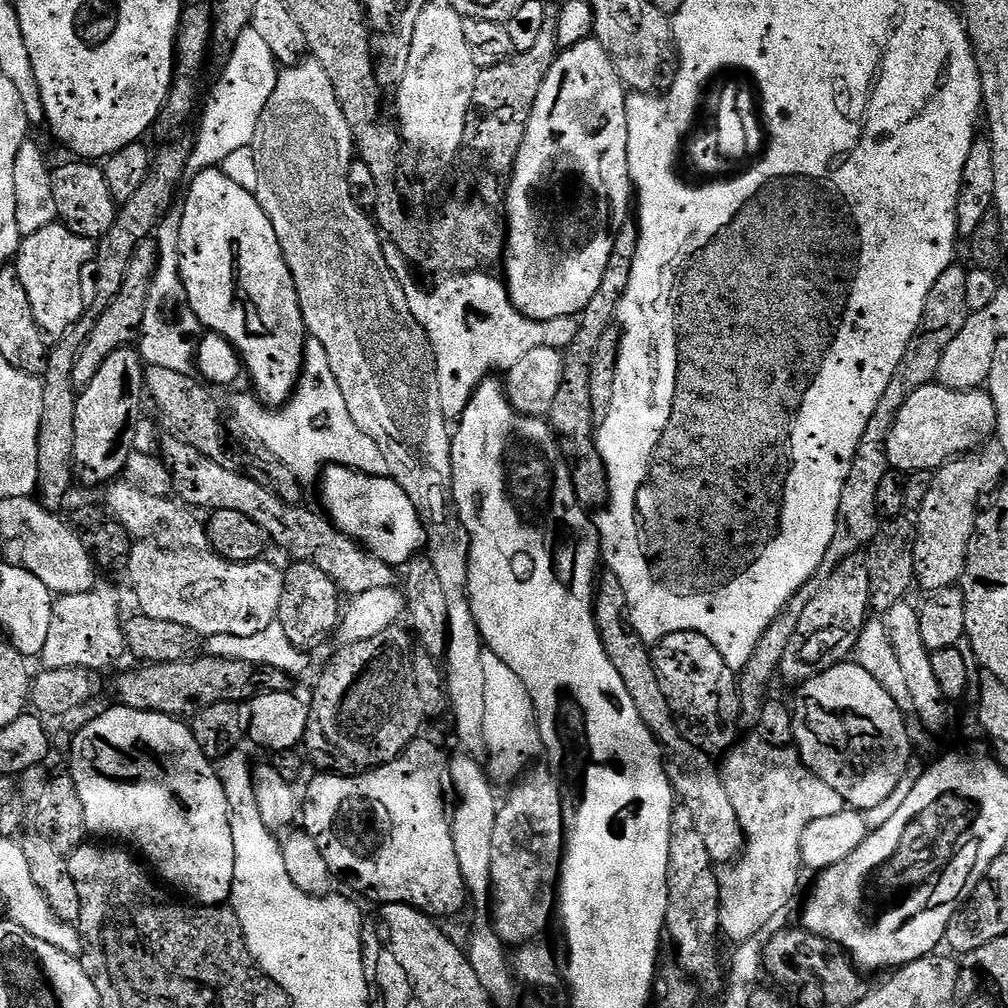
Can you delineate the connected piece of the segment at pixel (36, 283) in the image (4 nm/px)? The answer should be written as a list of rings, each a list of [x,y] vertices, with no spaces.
[[[54,223],[23,237],[20,250],[14,257],[14,267],[22,286],[26,286],[26,298],[30,298],[30,310],[34,310],[36,325],[48,338],[59,338],[82,318],[84,301],[84,267],[93,263],[97,245],[71,232],[62,223]]]

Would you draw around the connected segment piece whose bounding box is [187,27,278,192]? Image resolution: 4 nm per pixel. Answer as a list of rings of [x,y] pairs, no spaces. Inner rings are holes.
[[[252,27],[236,39],[229,52],[232,53],[228,56],[228,65],[200,120],[200,132],[195,133],[196,145],[190,154],[187,175],[193,177],[202,170],[222,165],[222,171],[234,178],[242,190],[256,192],[260,185],[260,158],[255,147],[244,147],[257,139],[260,119],[270,102],[270,94],[274,94],[278,65],[262,34]]]

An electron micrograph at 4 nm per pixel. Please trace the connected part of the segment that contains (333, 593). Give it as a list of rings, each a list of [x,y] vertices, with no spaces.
[[[292,562],[287,571],[284,572],[284,593],[280,603],[280,615],[278,617],[279,627],[290,638],[293,645],[301,650],[316,648],[319,644],[324,644],[328,640],[328,635],[335,633],[340,626],[342,615],[342,593],[339,585],[332,580],[326,570],[319,569],[313,564],[302,564]]]

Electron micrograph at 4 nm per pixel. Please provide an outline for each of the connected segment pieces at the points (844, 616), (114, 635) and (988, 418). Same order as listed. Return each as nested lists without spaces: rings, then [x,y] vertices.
[[[864,554],[847,556],[842,563],[827,573],[828,581],[821,586],[820,592],[816,592],[808,600],[808,605],[801,610],[800,616],[795,617],[796,628],[792,632],[790,642],[784,651],[784,657],[778,669],[779,679],[785,680],[791,686],[804,684],[810,678],[814,678],[819,672],[845,659],[844,656],[855,649],[860,632],[870,619],[870,605],[872,603],[872,579],[868,565],[869,557]]]
[[[97,586],[91,592],[55,597],[50,635],[39,659],[44,668],[108,668],[126,656],[124,624],[120,620],[120,596],[112,588]]]
[[[933,382],[914,390],[914,394],[906,398],[906,406],[898,410],[886,442],[888,467],[895,471],[897,468],[903,474],[931,473],[957,456],[977,451],[995,436],[994,398],[990,398],[987,390],[971,388],[968,392],[959,392]]]

